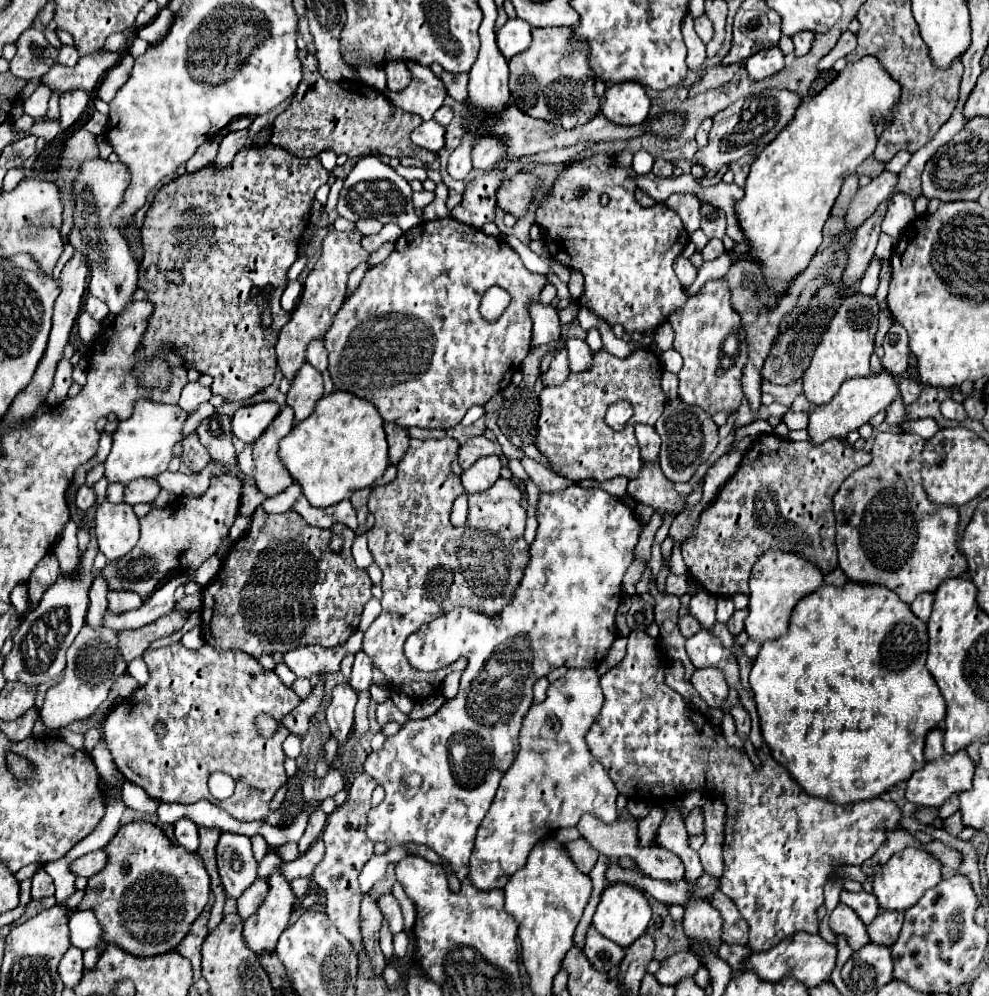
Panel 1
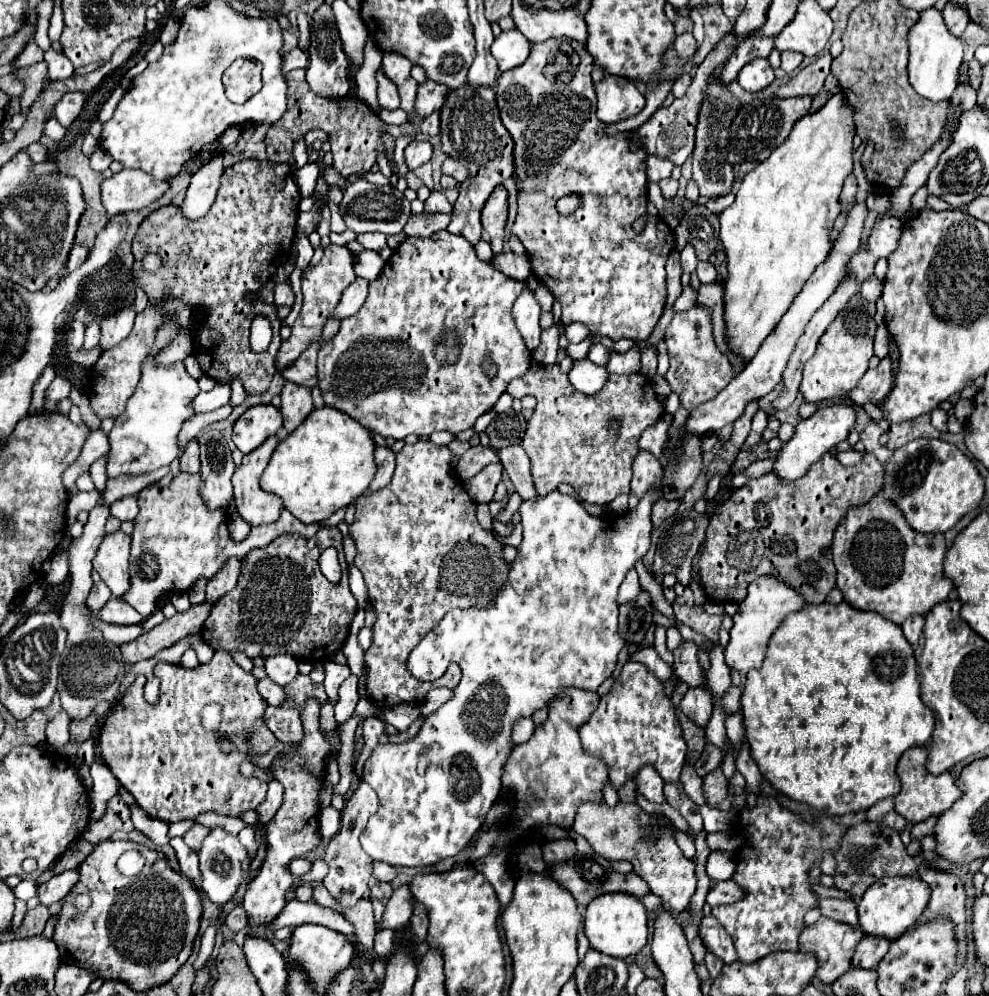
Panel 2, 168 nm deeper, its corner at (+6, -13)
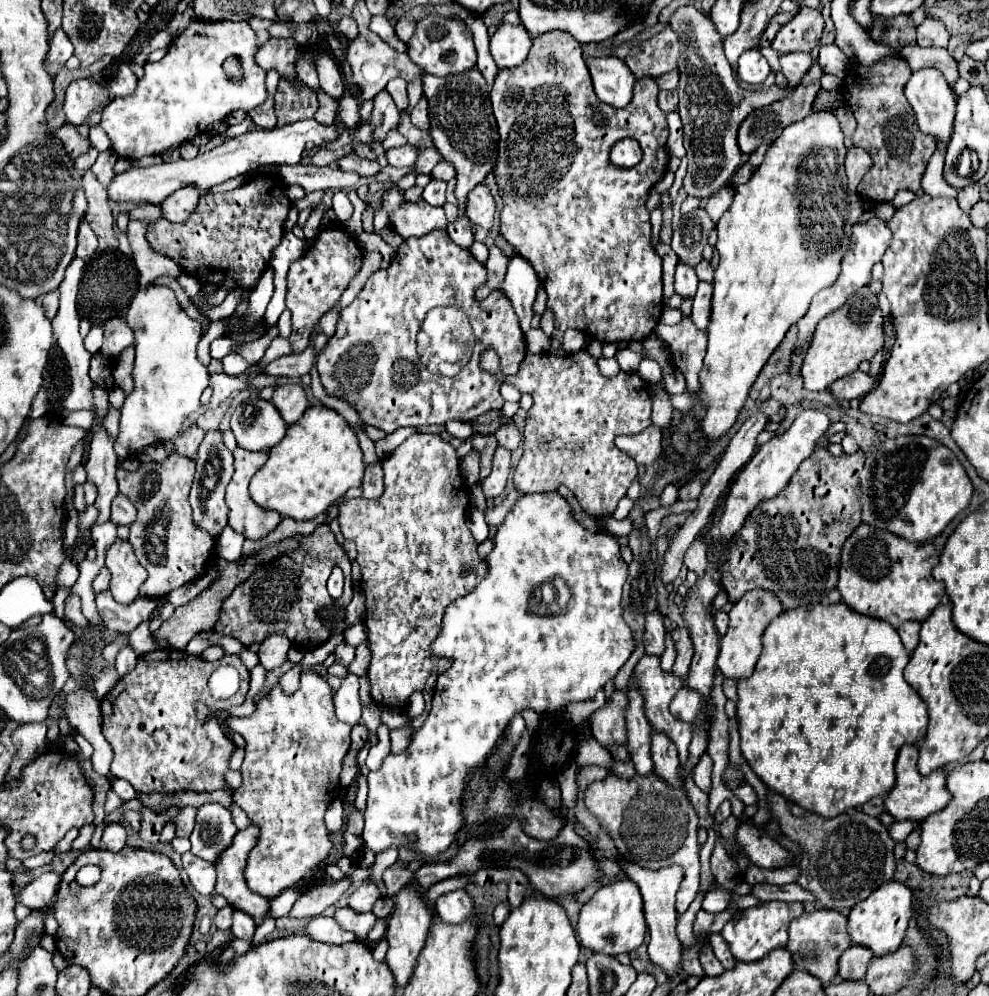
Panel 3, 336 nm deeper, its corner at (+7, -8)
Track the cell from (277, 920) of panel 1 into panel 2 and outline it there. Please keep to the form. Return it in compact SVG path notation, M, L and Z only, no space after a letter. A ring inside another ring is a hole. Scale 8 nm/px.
M308 696L306 706L300 712L300 720L304 726L302 742L290 750L284 750L268 768L274 780L284 786L284 800L266 830L266 858L262 868L258 870L258 876L250 880L244 896L244 910L248 912L250 928L262 928L272 922L276 914L280 914L286 904L286 892L296 886L296 876L288 868L290 862L308 856L322 842L318 836L318 796L324 788L326 764L340 752L340 738L334 738L334 746L326 740L320 728L320 702L314 696Z

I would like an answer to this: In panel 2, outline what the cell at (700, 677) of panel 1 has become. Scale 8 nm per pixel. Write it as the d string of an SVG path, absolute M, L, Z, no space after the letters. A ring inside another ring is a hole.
M696 686L696 688L688 688L688 692L682 698L678 710L684 712L696 726L704 728L708 724L710 716L712 716L714 706L710 702L710 694L704 688Z

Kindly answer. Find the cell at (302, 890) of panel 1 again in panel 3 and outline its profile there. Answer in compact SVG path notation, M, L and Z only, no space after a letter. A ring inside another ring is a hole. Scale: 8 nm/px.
M367 879L357 891L353 891L353 893L349 895L349 907L355 909L355 911L359 911L359 913L373 911L373 905L375 905L375 901L377 901L379 897L381 897L381 895L379 895L377 887L373 885L373 881Z

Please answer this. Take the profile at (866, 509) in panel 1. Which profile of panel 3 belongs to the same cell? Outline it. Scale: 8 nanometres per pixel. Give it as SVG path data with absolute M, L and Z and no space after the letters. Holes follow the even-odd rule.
M861 523L843 543L837 589L851 609L879 617L893 627L909 619L925 621L945 595L945 585L931 575L937 563L939 553L931 541L903 541L895 533L887 533L887 529L871 529L871 525Z

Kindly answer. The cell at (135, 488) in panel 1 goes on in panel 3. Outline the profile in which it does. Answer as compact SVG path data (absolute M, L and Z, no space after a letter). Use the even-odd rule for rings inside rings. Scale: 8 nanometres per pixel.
M119 493L111 503L111 521L117 525L129 525L135 521L135 507L127 501L127 495Z

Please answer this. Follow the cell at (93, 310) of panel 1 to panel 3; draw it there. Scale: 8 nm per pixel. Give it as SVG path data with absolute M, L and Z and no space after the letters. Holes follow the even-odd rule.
M93 325L91 331L89 331L87 337L85 337L85 349L95 355L95 353L99 351L101 343L103 343L103 329L101 329L99 325Z

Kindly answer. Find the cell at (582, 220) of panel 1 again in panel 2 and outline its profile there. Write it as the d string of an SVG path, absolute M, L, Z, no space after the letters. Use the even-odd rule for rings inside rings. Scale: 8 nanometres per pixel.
M550 38L546 42L532 44L532 52L530 52L528 60L522 66L518 66L518 68L502 72L500 78L498 78L498 84L496 84L496 104L498 104L498 110L500 110L502 124L506 126L506 130L510 132L510 136L514 140L514 174L512 174L512 178L516 180L516 188L518 188L518 214L516 214L516 220L514 220L514 226L512 226L512 234L518 236L520 242L524 244L526 256L528 256L532 272L534 272L534 278L552 292L554 300L558 300L562 304L562 324L564 326L568 326L572 322L580 322L580 324L588 326L588 330L592 334L608 336L614 342L622 340L622 338L628 338L628 340L634 340L634 342L642 342L642 340L646 340L652 334L656 322L660 320L660 316L664 312L664 304L666 304L666 272L664 272L664 264L668 260L668 254L674 250L674 234L662 222L660 216L646 214L646 204L648 204L648 198L646 198L646 184L648 184L646 158L648 158L648 152L642 146L632 152L630 146L632 146L634 136L630 132L606 134L606 124L596 118L596 100L594 100L596 94L594 94L594 84L592 84L592 78L590 78L592 68L594 68L594 60L586 52L584 44L580 44L576 40L570 40L570 38ZM550 62L556 62L556 68L554 68L552 74L546 72L546 66ZM568 194L578 194L580 196L580 206L572 214L560 214L556 210L556 202L558 202L558 198L568 196ZM640 216L646 216L648 224L646 224L646 230L642 234L636 234L632 230L632 222L636 218L640 218Z

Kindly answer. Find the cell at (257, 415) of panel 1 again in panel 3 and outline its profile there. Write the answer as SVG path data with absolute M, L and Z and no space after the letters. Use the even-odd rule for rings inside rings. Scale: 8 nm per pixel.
M251 397L235 409L231 429L239 447L247 451L269 451L283 439L287 425L271 401Z

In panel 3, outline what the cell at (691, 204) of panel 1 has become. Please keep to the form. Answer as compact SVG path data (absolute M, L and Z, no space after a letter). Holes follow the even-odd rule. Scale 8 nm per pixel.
M677 263L677 273L675 273L675 293L681 297L693 297L697 291L697 273L691 265Z

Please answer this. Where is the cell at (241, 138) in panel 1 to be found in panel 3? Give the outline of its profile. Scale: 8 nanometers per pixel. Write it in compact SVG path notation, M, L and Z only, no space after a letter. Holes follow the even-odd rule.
M195 185L183 187L179 191L175 191L173 195L169 195L161 207L163 207L163 217L167 221L173 223L183 223L189 219L189 213L193 213L197 209L199 199L203 197L201 189L195 189Z

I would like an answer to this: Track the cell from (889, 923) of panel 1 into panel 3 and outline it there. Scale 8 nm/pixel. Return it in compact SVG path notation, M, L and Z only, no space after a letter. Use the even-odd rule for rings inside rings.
M851 945L847 951L843 951L839 959L839 977L841 979L863 979L863 973L867 973L867 965L873 961L871 953L863 949L863 945Z

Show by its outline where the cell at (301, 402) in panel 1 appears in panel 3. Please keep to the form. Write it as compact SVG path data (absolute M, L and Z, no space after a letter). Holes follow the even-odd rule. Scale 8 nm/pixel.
M287 383L287 385L275 387L275 393L273 393L271 401L273 401L273 405L279 409L279 413L281 413L281 417L285 419L287 425L297 423L297 421L303 417L305 409L309 407L309 403L307 403L307 393L305 393L305 389L303 389L301 385L297 385L297 383Z

